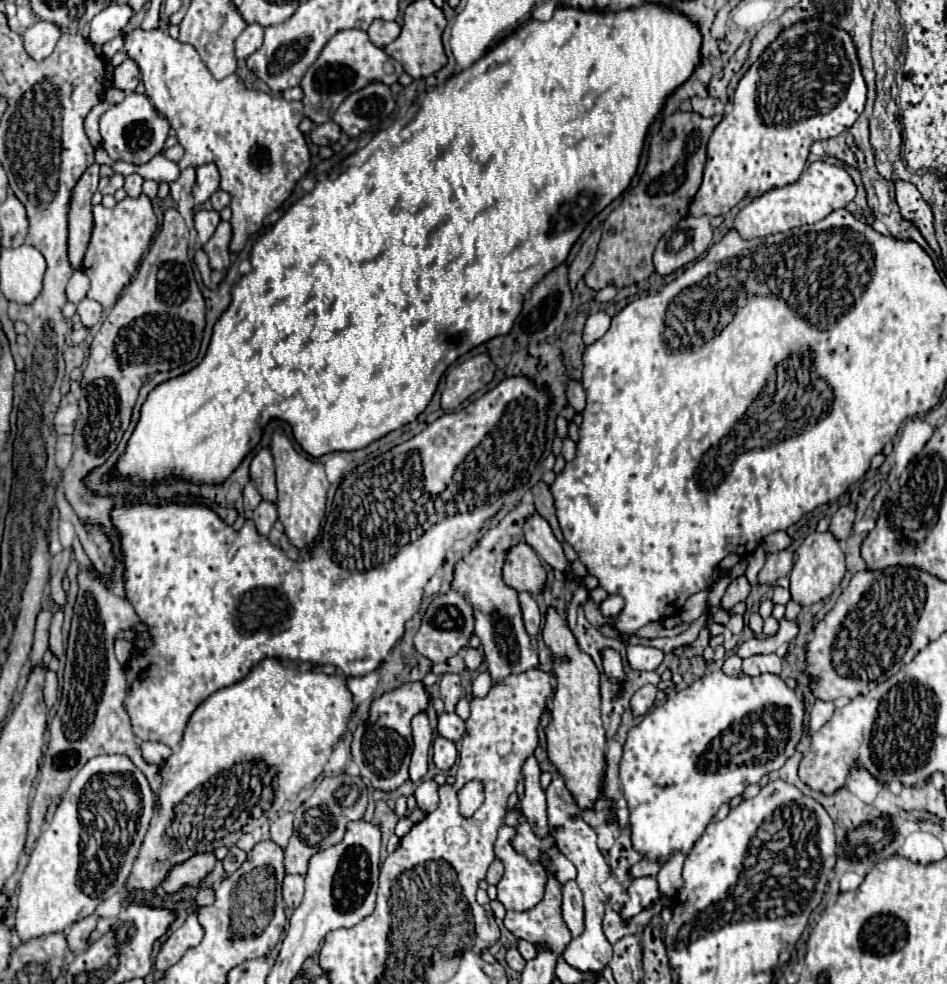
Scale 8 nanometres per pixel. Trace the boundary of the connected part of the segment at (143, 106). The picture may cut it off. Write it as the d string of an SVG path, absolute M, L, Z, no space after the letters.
M134 91L128 93L122 103L112 105L100 117L102 147L112 159L152 159L152 155L162 151L164 141L168 137L168 129L170 125L154 111L154 105L150 103L150 99Z

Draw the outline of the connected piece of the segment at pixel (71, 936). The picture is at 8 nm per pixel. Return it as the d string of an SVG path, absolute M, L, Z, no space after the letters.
M90 915L78 923L74 923L68 931L66 931L66 941L68 941L68 949L72 953L80 953L84 949L88 949L88 939L90 939L90 933L94 931L96 927L96 917Z

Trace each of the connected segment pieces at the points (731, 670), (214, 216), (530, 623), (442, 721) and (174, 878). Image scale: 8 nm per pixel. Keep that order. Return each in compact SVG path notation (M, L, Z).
M730 655L730 657L726 657L722 671L726 675L740 675L740 671L742 671L740 667L742 667L742 659L738 655Z
M200 209L200 211L196 211L194 213L194 227L196 227L196 233L198 233L196 235L196 243L204 245L210 239L210 235L216 231L218 223L220 223L218 211L214 211L214 209L210 209L210 211Z
M522 591L522 593L518 593L518 597L520 597L522 613L524 613L526 631L528 631L528 635L532 637L532 643L534 643L534 647L536 647L536 635L538 635L538 631L540 631L540 619L542 619L540 609L538 609L536 601L530 597L530 593Z
M442 713L438 717L438 733L450 741L460 741L466 727L464 721L456 713Z
M194 855L194 859L188 859L186 863L180 863L178 867L174 867L174 871L170 871L166 883L162 883L164 893L172 895L182 887L198 887L206 879L206 875L212 873L214 865L214 855Z

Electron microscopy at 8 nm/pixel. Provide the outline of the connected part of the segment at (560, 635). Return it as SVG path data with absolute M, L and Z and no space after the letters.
M548 607L546 611L542 639L552 653L552 671L556 677L556 689L550 701L552 721L546 727L548 757L566 781L566 787L574 795L578 807L594 807L600 795L600 785L606 769L606 733L600 719L600 673L592 657L578 647L576 637L566 625L566 617L554 607Z

